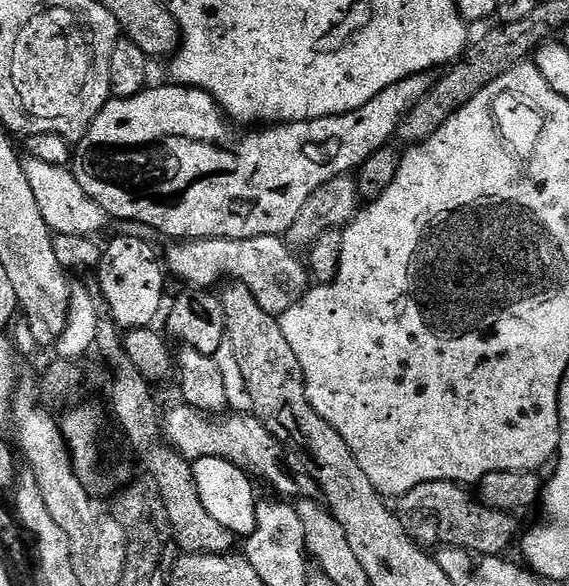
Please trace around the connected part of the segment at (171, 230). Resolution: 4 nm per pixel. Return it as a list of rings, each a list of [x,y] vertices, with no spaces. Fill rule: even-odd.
[[[426,71],[416,72],[414,76],[407,76],[403,80],[392,80],[384,86],[373,98],[363,100],[358,106],[352,106],[339,116],[322,116],[316,120],[302,120],[296,124],[276,124],[274,126],[263,126],[258,130],[243,130],[233,126],[232,121],[221,111],[219,103],[207,92],[199,88],[185,88],[174,82],[167,82],[164,88],[152,88],[147,86],[135,97],[127,97],[124,100],[110,99],[106,106],[97,114],[97,118],[91,123],[90,130],[78,141],[78,155],[73,160],[73,171],[77,182],[99,205],[106,210],[108,217],[119,220],[132,220],[135,224],[144,224],[163,236],[172,236],[175,242],[186,242],[189,240],[248,240],[258,236],[282,237],[297,222],[297,214],[301,214],[301,206],[313,198],[313,194],[325,182],[333,182],[333,178],[354,173],[363,163],[377,150],[388,147],[396,139],[399,124],[425,98],[425,94],[434,87],[436,77]]]

